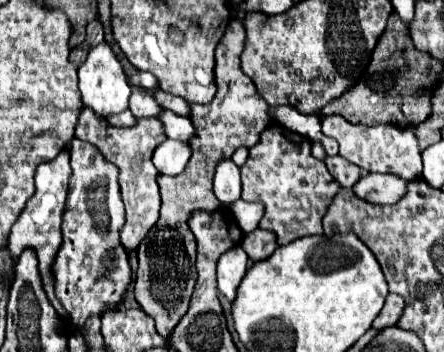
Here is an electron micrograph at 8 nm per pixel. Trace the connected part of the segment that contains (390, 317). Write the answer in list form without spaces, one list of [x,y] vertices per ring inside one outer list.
[[[388,294],[388,296],[386,296],[386,302],[384,302],[384,308],[382,308],[380,316],[376,316],[376,320],[374,320],[372,326],[378,328],[378,330],[388,328],[388,326],[394,326],[396,320],[400,318],[402,310],[404,310],[404,300],[402,300],[402,296],[398,296],[398,294]]]

